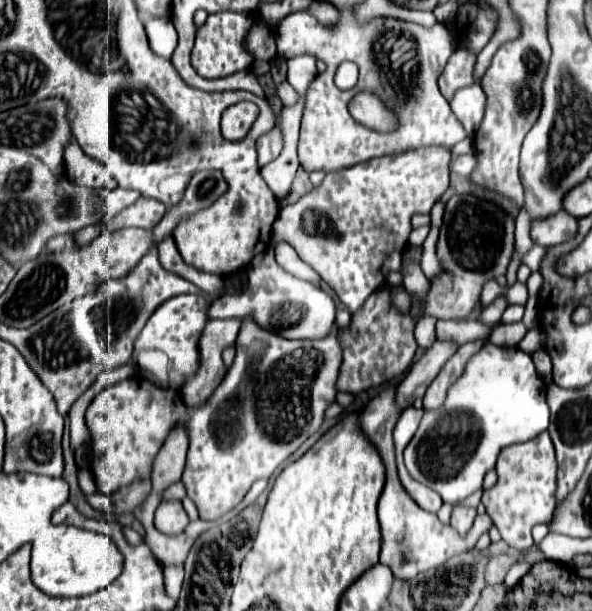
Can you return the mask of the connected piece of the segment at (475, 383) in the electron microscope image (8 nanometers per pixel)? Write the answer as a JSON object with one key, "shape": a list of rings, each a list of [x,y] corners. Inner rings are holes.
{"shape":[[[485,342],[449,388],[445,408],[423,414],[417,434],[405,448],[405,466],[415,480],[433,488],[443,502],[457,504],[481,488],[483,476],[495,468],[501,448],[531,440],[547,428],[545,384],[531,356],[519,348],[497,348]]]}

